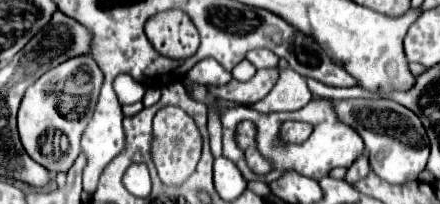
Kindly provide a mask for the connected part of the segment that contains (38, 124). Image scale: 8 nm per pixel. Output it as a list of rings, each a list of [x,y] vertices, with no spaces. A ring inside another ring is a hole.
[[[83,54],[83,56],[77,56],[77,58],[69,58],[67,62],[59,64],[57,68],[49,70],[49,74],[43,74],[23,96],[23,102],[21,102],[21,108],[19,108],[19,136],[21,136],[21,142],[27,150],[27,154],[39,162],[41,166],[45,166],[49,172],[57,174],[57,172],[67,172],[75,158],[79,156],[81,152],[81,136],[83,136],[83,130],[87,128],[91,116],[93,116],[93,110],[95,110],[95,104],[97,104],[97,98],[99,98],[99,90],[101,90],[101,82],[103,82],[103,74],[99,70],[99,66],[93,62],[93,58],[89,54]],[[61,140],[67,140],[67,146],[61,148]]]

